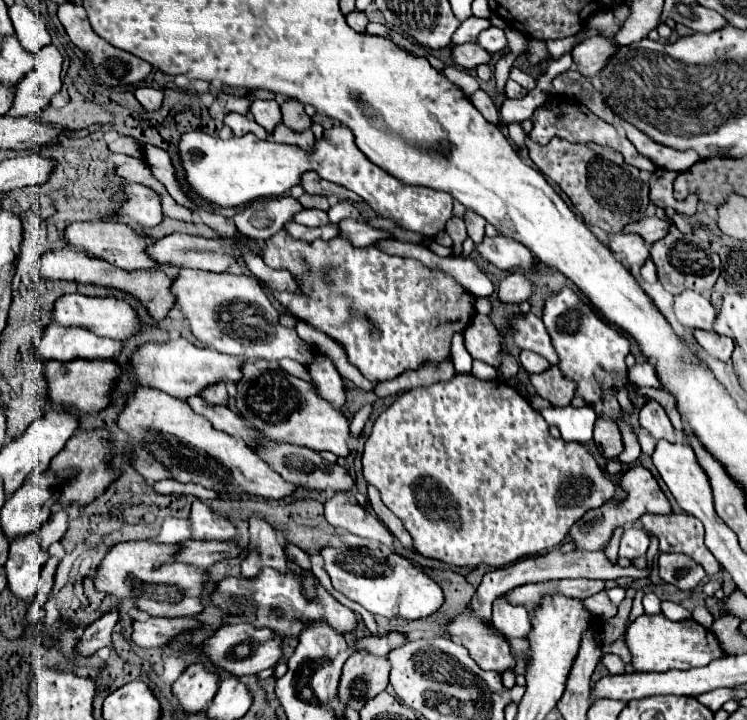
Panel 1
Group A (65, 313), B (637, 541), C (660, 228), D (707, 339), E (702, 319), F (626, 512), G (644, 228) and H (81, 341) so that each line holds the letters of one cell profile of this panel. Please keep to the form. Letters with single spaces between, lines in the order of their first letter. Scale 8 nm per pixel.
A
B
C G
D
E
F
H

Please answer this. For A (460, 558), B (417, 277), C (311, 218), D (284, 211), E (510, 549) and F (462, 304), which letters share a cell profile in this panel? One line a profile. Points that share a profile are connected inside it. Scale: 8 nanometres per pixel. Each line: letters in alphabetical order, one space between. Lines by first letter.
A E
B F
C
D

